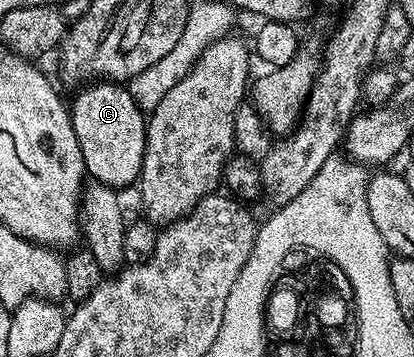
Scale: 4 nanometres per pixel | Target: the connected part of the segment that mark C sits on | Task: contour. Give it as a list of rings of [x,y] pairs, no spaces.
[[[93,81],[71,99],[69,116],[75,129],[75,141],[83,153],[86,176],[94,183],[114,189],[129,187],[141,178],[145,152],[146,112],[131,97],[128,86],[112,81]]]

